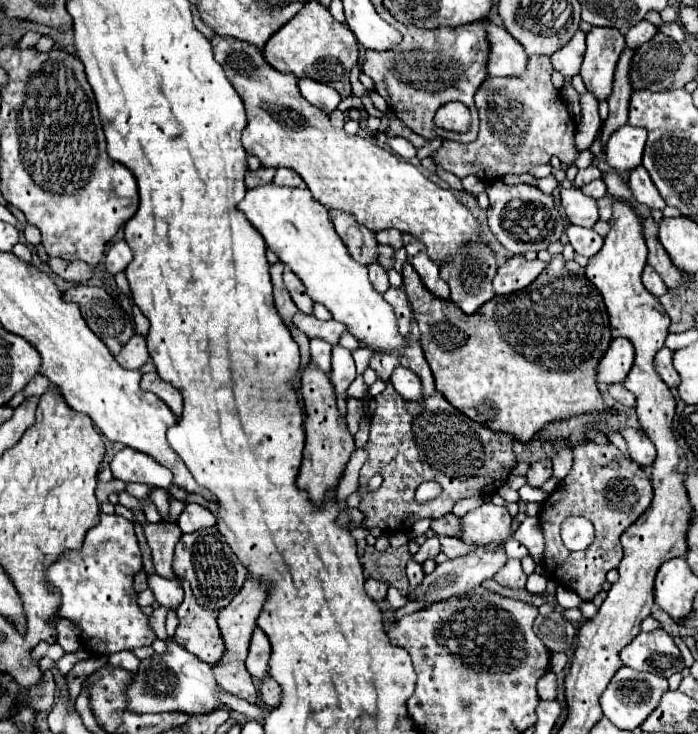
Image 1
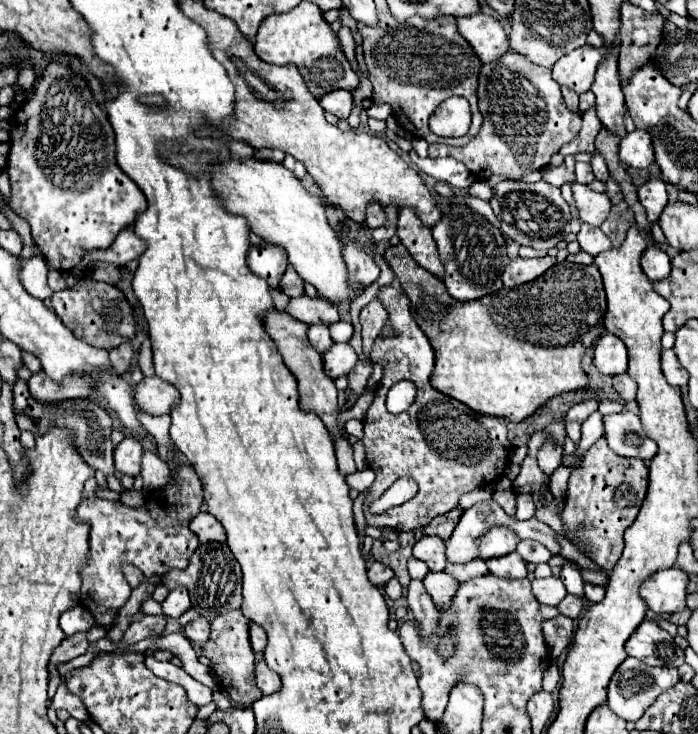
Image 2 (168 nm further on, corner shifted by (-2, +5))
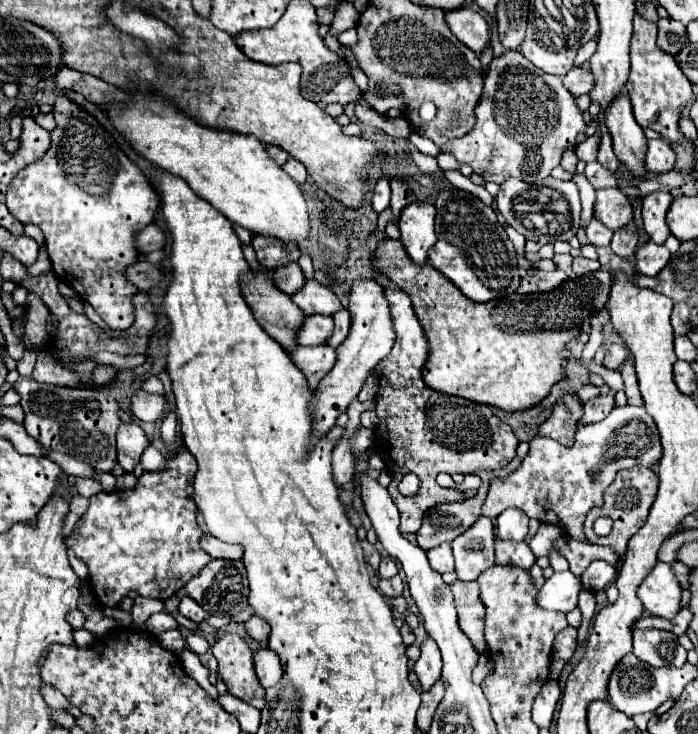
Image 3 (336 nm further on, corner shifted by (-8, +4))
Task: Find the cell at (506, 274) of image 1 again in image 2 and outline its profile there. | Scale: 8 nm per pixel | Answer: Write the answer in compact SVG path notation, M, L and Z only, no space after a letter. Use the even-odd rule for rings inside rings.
M544 256L544 258L514 258L510 260L510 264L506 266L504 274L502 274L502 282L508 288L520 286L524 282L530 282L534 278L538 278L540 274L544 274L552 264L556 264L556 258Z

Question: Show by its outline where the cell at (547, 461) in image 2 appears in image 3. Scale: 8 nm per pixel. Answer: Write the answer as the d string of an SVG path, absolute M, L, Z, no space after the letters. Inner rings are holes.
M564 393L556 401L552 415L540 425L538 435L550 437L550 439L558 441L560 445L570 447L570 445L574 445L574 433L578 429L582 415L584 415L584 409L582 409L578 395L576 393Z

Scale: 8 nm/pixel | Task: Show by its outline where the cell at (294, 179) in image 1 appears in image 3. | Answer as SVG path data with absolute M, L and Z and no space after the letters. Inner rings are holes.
M292 157L286 161L286 165L284 165L282 169L284 169L284 171L286 171L286 173L296 181L296 183L300 183L300 185L304 185L304 183L308 181L306 167L304 167L302 163L298 163L296 159L292 159Z

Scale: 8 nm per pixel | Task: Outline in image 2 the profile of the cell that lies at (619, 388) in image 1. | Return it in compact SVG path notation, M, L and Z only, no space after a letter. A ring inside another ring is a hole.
M618 374L614 376L614 390L624 398L626 402L636 398L636 382L628 374Z

